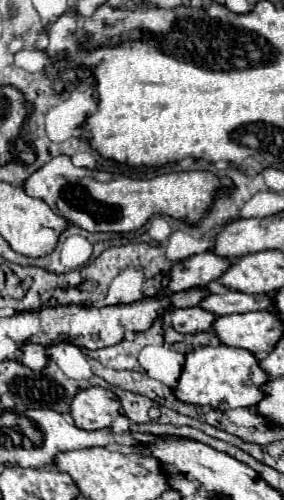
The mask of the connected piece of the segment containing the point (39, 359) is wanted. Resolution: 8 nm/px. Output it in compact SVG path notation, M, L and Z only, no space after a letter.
M32 344L32 346L24 346L24 358L20 358L20 362L24 362L28 368L32 370L44 370L48 364L48 354L46 348L40 344Z

